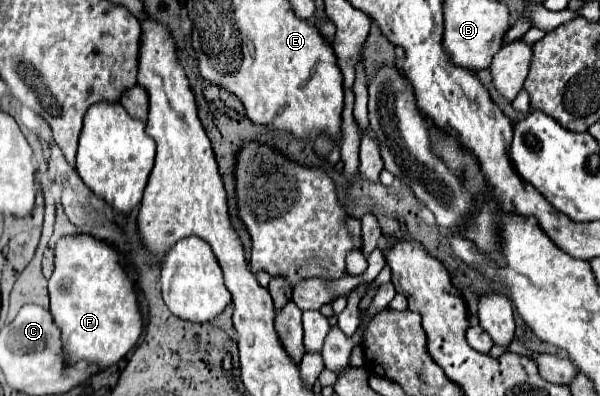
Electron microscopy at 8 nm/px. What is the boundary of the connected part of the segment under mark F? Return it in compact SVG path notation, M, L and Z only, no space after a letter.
M78 233L60 237L54 247L54 273L48 279L48 293L50 293L50 313L54 315L56 325L62 331L64 353L68 355L70 363L80 359L96 361L102 369L118 363L140 339L144 323L138 309L138 295L134 291L132 281L128 279L124 267L120 265L120 255L116 249L100 239L90 235Z

